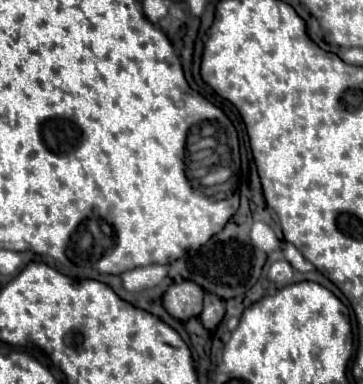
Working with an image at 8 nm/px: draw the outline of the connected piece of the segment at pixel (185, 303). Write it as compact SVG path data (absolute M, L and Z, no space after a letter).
M181 281L181 283L173 283L167 289L167 293L163 295L163 305L175 319L187 321L191 317L199 317L203 309L203 295L205 291L201 291L197 283Z

